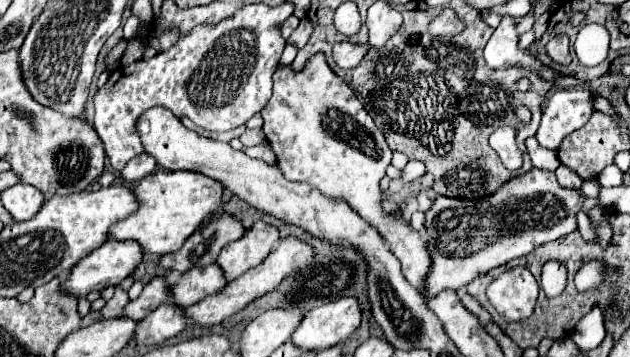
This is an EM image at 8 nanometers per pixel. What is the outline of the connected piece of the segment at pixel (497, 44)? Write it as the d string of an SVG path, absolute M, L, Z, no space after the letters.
M503 17L499 27L493 31L487 47L485 47L485 61L489 67L493 69L505 69L505 67L521 65L521 67L533 67L541 73L541 77L545 79L555 79L559 83L555 83L555 87L577 87L581 81L567 75L559 75L555 71L551 71L549 67L541 65L539 61L531 59L526 51L519 49L519 35L515 29L515 19L513 17Z

